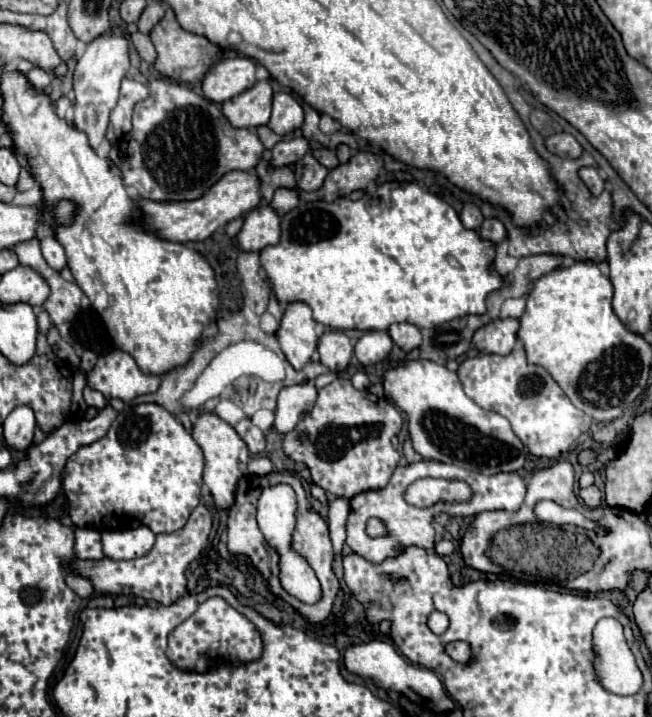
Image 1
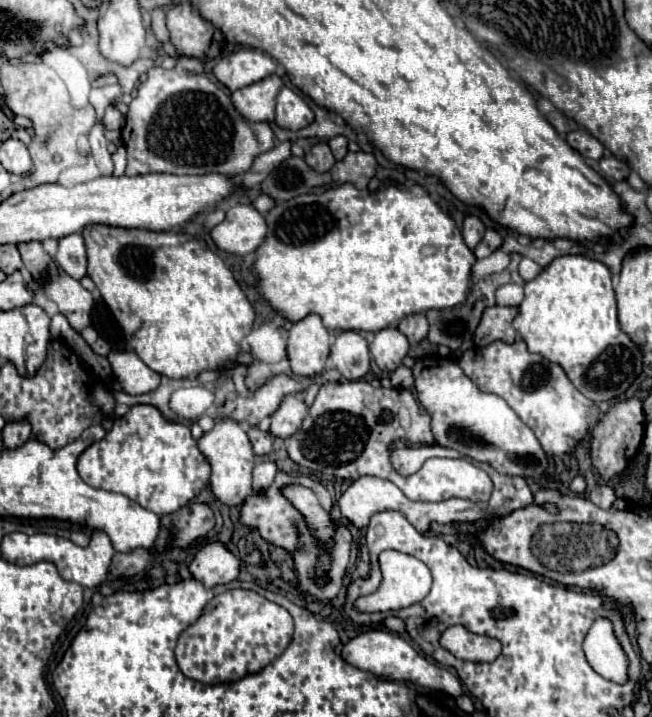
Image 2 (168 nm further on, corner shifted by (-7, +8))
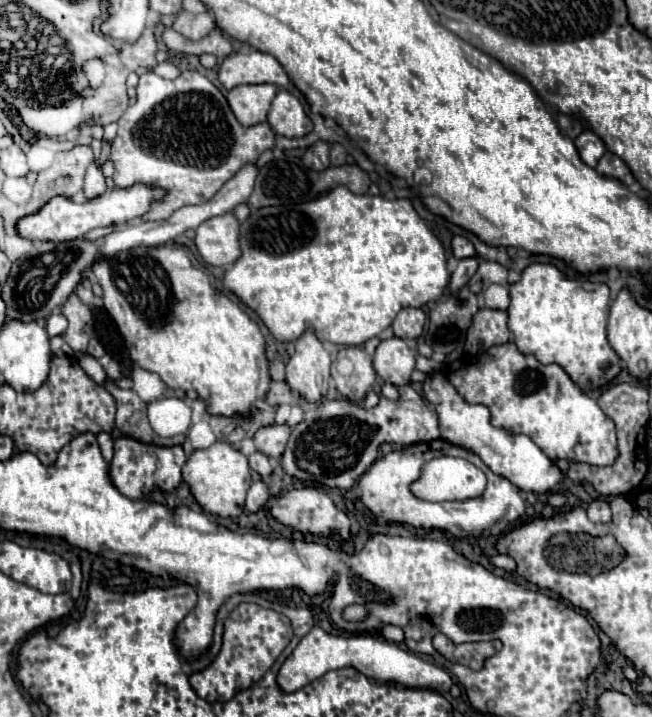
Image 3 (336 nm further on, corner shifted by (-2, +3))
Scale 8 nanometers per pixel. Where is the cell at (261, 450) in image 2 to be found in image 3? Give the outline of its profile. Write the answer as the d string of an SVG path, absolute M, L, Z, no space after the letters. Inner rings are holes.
M254 451L254 453L248 457L248 463L250 463L250 467L252 467L256 473L260 473L262 479L266 479L266 477L272 473L272 461L270 461L270 457L266 457L266 455L260 453L260 451Z

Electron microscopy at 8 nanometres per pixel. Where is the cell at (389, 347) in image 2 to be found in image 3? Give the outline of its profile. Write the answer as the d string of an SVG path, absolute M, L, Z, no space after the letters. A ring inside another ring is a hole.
M398 337L384 339L376 347L372 365L376 373L390 385L408 385L414 371L414 351Z

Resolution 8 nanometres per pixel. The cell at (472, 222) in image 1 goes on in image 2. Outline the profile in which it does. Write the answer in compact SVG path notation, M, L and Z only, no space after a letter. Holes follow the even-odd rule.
M469 216L469 218L465 218L461 232L463 232L465 244L473 250L479 244L479 240L483 238L483 234L485 234L485 226L477 216Z

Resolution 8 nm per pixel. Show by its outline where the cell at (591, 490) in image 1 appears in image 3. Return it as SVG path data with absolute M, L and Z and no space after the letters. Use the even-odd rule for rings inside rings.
M594 499L590 505L588 505L588 519L594 521L594 523L608 523L612 517L610 513L610 505L608 501L604 499Z

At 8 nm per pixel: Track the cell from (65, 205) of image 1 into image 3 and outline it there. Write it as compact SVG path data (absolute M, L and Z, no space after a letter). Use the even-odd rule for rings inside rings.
M134 183L130 189L122 189L122 187L106 189L102 197L94 197L84 203L56 195L40 211L20 217L16 223L16 231L20 237L28 241L36 241L36 239L38 241L70 241L70 239L78 239L86 235L88 231L96 227L132 223L140 219L142 215L146 215L150 211L150 205L154 205L154 201L162 201L162 197L166 197L166 189L158 185L142 185L142 183Z

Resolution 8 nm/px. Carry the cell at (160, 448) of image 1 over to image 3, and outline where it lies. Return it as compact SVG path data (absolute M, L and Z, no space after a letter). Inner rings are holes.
M118 437L114 439L114 457L110 461L110 477L114 487L130 497L146 497L152 491L168 491L172 493L182 483L182 467L186 463L184 449L180 445L160 447L160 445L142 445L142 441L134 441L134 437Z

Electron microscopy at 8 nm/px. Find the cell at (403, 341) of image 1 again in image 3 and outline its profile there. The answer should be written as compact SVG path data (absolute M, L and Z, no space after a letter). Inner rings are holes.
M406 307L402 309L394 323L392 323L392 329L394 329L394 335L404 339L404 341L414 341L422 335L424 331L424 321L426 321L426 315L422 309L412 309L412 307Z

